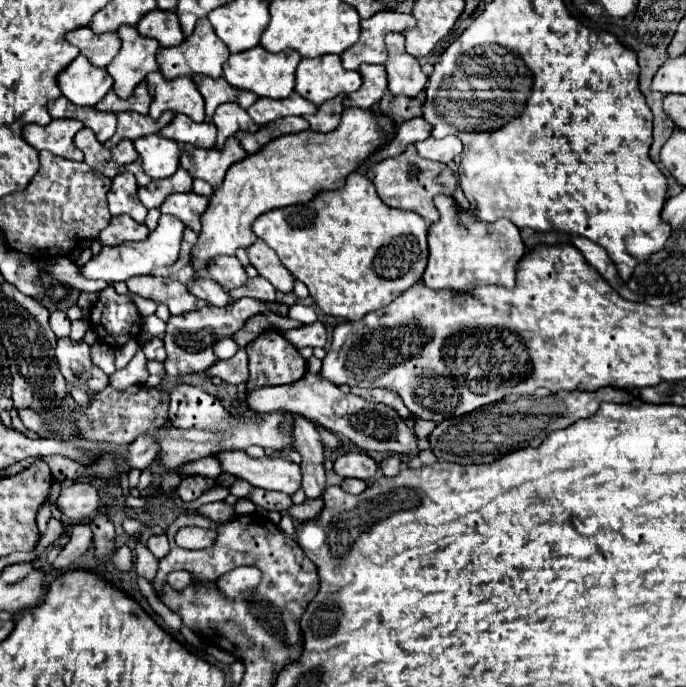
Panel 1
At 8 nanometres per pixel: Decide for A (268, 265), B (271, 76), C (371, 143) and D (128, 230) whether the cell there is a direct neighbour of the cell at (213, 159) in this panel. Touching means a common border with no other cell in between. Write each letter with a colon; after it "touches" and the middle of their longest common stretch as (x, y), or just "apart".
A: apart
B: apart
C: touches (229, 169)
D: apart

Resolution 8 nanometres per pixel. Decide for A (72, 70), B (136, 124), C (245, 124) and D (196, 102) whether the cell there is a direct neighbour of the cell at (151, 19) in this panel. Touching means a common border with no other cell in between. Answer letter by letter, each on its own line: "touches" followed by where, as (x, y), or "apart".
A: apart
B: apart
C: apart
D: apart

